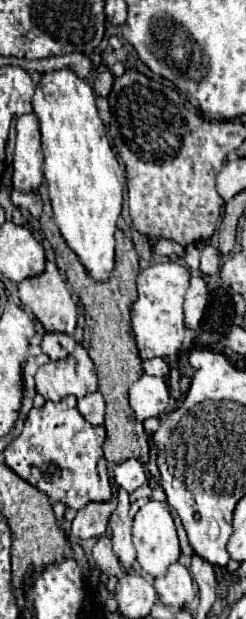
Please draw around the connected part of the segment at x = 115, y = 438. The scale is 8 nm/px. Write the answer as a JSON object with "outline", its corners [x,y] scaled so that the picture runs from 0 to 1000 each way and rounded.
{"outline":[[[187,299],[154,302],[154,315],[171,318],[179,341],[163,351],[171,373],[187,386],[203,389],[220,409],[228,409],[228,425],[236,431],[268,441],[268,457],[285,467],[317,477],[325,489],[341,493],[341,551],[333,557],[350,561],[358,574],[374,577],[398,612],[407,612],[407,635],[423,638],[431,648],[431,716],[423,716],[423,738],[447,748],[504,748],[520,742],[561,742],[577,748],[602,748],[602,719],[569,716],[561,700],[553,700],[553,677],[545,664],[520,654],[520,628],[577,609],[577,580],[561,574],[553,548],[537,541],[528,528],[528,496],[553,483],[553,451],[569,441],[561,431],[561,412],[545,405],[537,386],[512,383],[496,373],[472,373],[472,431],[463,444],[431,457],[382,457],[366,444],[350,444],[333,425],[317,425],[317,415],[276,402],[260,393],[203,341],[203,321],[187,315]]]}

